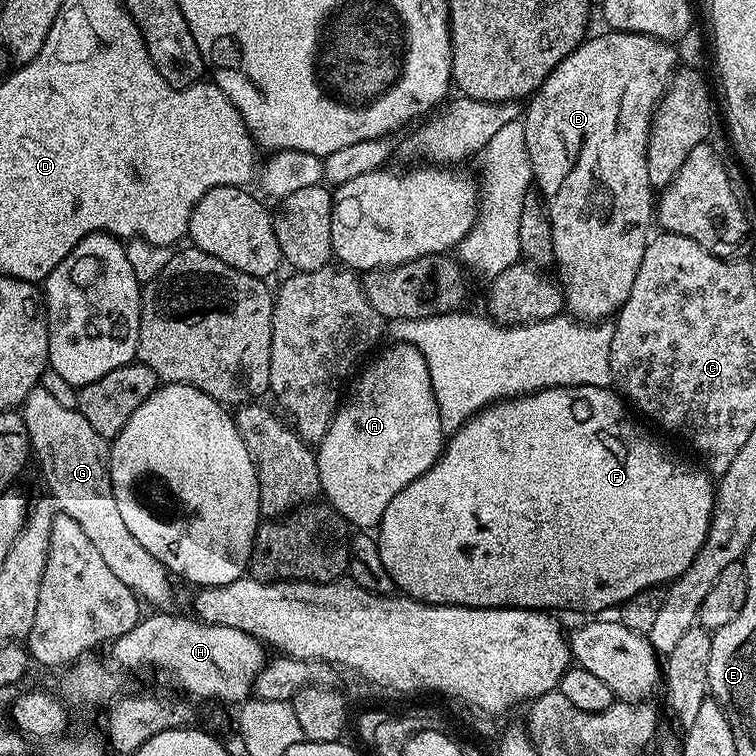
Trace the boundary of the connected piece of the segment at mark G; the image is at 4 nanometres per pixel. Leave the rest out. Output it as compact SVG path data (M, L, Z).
M37 386L24 399L22 415L28 431L31 455L40 463L40 472L52 491L50 496L55 507L78 522L106 566L110 566L110 571L124 585L130 586L130 590L145 605L168 606L172 600L173 577L162 566L162 562L158 562L158 558L154 558L150 550L141 546L138 538L126 530L126 522L122 514L118 514L118 502L110 482L110 448L98 430L86 422L79 410L60 405L42 386Z

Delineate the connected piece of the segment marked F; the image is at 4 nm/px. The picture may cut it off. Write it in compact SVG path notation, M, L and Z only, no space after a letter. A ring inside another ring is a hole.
M570 386L569 388L543 388L541 392L533 392L526 396L513 396L511 400L502 400L495 404L489 404L488 407L480 412L474 413L457 432L451 433L451 436L444 445L443 452L440 453L440 457L434 462L434 466L430 466L430 470L426 470L426 474L414 478L414 482L410 482L410 486L406 486L406 490L402 490L402 494L394 494L394 502L390 502L390 506L386 506L386 514L382 514L378 531L374 537L381 554L382 565L384 565L386 574L390 576L395 587L403 595L410 596L422 604L457 604L458 606L466 606L467 608L534 608L537 610L573 608L576 612L600 614L603 613L600 612L603 608L613 607L612 609L615 609L617 606L626 603L630 598L634 598L634 594L647 592L660 586L656 584L665 583L664 585L667 585L669 582L680 577L688 569L690 562L694 562L698 550L702 550L702 546L706 542L706 534L712 521L712 505L716 502L714 480L703 467L700 467L701 469L695 468L694 465L687 464L684 460L675 460L672 457L671 450L662 441L655 440L642 425L635 424L628 417L627 411L629 412L629 409L626 407L625 401L611 387Z

